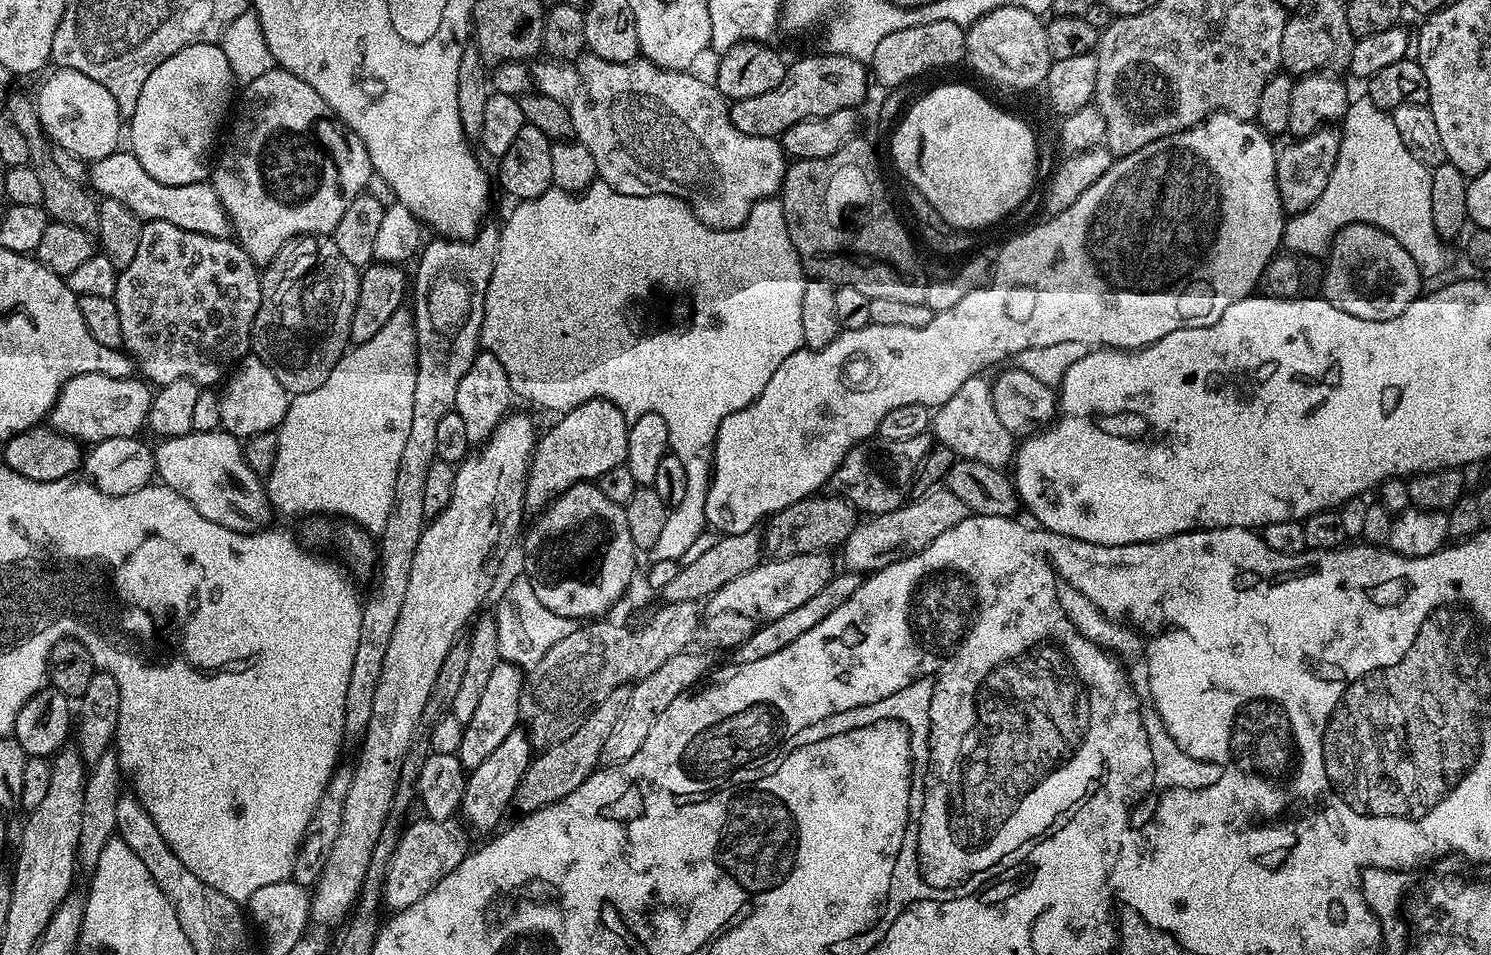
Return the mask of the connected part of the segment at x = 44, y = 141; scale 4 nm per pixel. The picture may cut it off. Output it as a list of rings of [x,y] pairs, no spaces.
[[[13,91],[7,97],[6,102],[8,102],[7,115],[14,122],[14,126],[18,126],[24,139],[23,147],[28,148],[27,163],[34,170],[34,174],[38,174],[38,183],[42,185],[42,207],[44,211],[55,223],[78,226],[85,230],[96,229],[98,214],[100,213],[97,201],[81,185],[70,181],[58,170],[57,163],[52,157],[53,145],[45,136],[44,127],[40,125],[40,115],[36,112],[35,99],[31,95],[29,97],[23,96],[22,93]]]

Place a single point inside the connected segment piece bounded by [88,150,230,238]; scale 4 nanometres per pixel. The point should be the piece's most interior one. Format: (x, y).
(119, 177)

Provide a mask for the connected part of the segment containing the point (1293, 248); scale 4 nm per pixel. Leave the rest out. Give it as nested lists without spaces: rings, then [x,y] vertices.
[[[1367,98],[1361,100],[1353,99],[1348,105],[1348,112],[1344,115],[1342,121],[1342,135],[1340,138],[1340,149],[1338,150],[1338,158],[1334,170],[1330,174],[1330,178],[1326,182],[1326,190],[1322,190],[1322,198],[1318,198],[1318,202],[1314,202],[1314,206],[1305,212],[1295,213],[1284,225],[1284,239],[1282,241],[1283,247],[1289,253],[1299,254],[1301,256],[1310,256],[1313,258],[1323,257],[1323,252],[1327,253],[1332,247],[1332,240],[1340,233],[1340,231],[1347,227],[1348,224],[1373,224],[1375,228],[1381,228],[1384,232],[1391,234],[1396,243],[1402,246],[1402,250],[1406,250],[1406,254],[1410,254],[1410,258],[1414,258],[1414,262],[1418,266],[1421,277],[1428,278],[1428,276],[1436,276],[1439,272],[1444,272],[1448,268],[1448,248],[1445,241],[1442,239],[1439,232],[1434,226],[1434,214],[1430,210],[1430,182],[1432,177],[1429,169],[1426,167],[1423,160],[1420,160],[1414,154],[1410,154],[1408,147],[1402,142],[1402,138],[1398,134],[1398,126],[1394,126],[1391,115],[1384,112],[1378,106],[1374,106],[1374,102]]]

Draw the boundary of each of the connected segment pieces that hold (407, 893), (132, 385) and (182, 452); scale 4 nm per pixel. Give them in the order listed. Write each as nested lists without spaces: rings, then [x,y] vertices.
[[[421,818],[417,824],[403,829],[397,849],[385,870],[383,883],[383,907],[393,913],[406,910],[425,896],[440,881],[440,877],[450,874],[454,867],[452,860],[452,839],[456,832],[447,823],[437,823],[429,818]]]
[[[87,372],[70,378],[60,387],[56,405],[52,407],[51,427],[63,436],[81,442],[136,436],[139,428],[145,427],[154,392],[143,379],[128,379],[101,372]]]
[[[217,430],[215,432],[188,432],[184,436],[170,436],[159,441],[160,445],[155,445],[154,455],[156,457],[156,471],[158,473],[159,479],[162,481],[164,487],[172,488],[178,494],[182,494],[182,498],[186,498],[189,502],[192,503],[198,509],[202,509],[204,517],[207,520],[213,520],[216,524],[222,525],[224,528],[233,527],[234,521],[232,521],[232,512],[236,516],[241,516],[244,520],[249,520],[249,525],[256,526],[259,520],[264,520],[271,513],[273,514],[274,508],[272,504],[269,503],[268,494],[265,488],[265,485],[262,483],[262,480],[256,477],[256,472],[251,468],[250,465],[244,461],[244,452],[240,449],[241,441],[235,436],[231,436],[229,432],[223,430]]]

